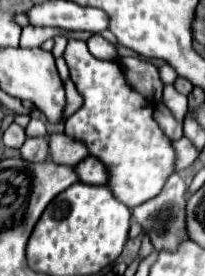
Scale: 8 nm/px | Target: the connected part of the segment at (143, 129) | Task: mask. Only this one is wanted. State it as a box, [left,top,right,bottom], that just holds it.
[65,39,175,209]

